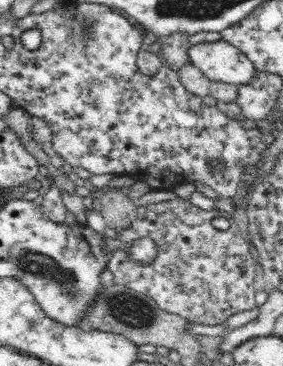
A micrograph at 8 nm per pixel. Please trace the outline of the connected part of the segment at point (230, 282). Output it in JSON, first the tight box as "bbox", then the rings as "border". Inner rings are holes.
{"bbox":[107,198,257,324],"border":[[[179,198],[140,205],[136,219],[126,230],[118,231],[118,237],[123,241],[129,236],[151,237],[159,245],[158,257],[152,265],[141,265],[124,255],[113,254],[107,269],[114,275],[114,285],[144,293],[152,297],[164,311],[200,324],[222,324],[230,315],[254,309],[257,293],[253,290],[255,260],[246,239],[242,237],[242,231],[226,211],[216,207],[205,211]],[[215,217],[229,219],[231,228],[226,231],[215,229],[212,226]]]}

